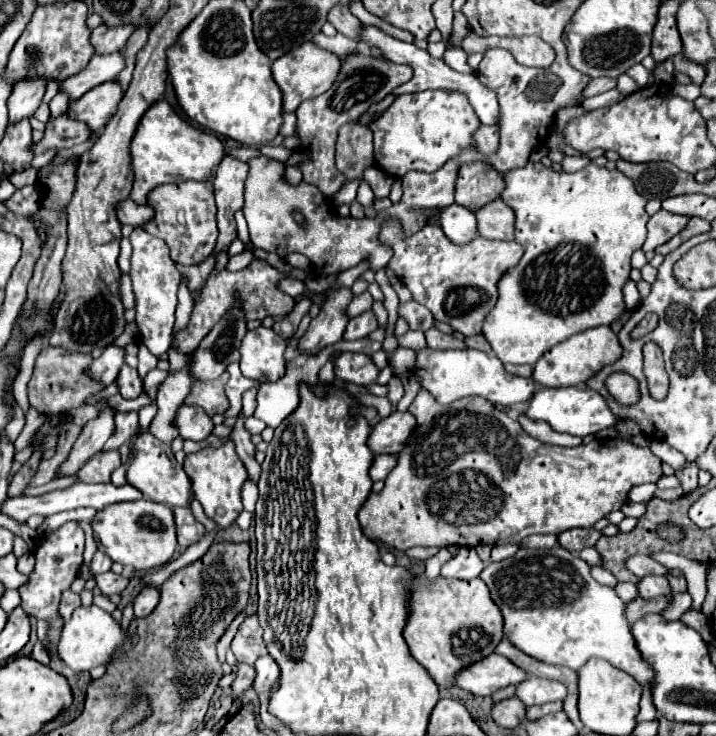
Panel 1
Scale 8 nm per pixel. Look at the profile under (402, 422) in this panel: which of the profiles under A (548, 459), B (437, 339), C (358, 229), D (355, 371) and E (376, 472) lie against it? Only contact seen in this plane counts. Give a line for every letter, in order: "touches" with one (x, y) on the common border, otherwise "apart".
A: touches (412, 433)
B: apart
C: apart
D: apart
E: touches (384, 453)

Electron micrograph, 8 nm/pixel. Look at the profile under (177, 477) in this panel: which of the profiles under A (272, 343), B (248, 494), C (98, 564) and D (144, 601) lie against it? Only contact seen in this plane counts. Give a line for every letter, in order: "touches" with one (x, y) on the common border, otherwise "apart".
A: apart
B: apart
C: apart
D: apart

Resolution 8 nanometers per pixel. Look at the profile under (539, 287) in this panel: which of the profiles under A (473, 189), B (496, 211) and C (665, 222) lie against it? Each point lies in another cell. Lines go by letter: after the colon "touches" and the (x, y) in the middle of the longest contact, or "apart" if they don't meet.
A: touches (503, 185)
B: touches (514, 215)
C: touches (647, 232)

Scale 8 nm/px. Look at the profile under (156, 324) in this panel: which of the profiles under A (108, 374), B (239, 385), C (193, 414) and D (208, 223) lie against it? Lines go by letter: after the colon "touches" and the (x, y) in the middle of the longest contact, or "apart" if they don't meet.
A: apart
B: apart
C: apart
D: touches (162, 240)

